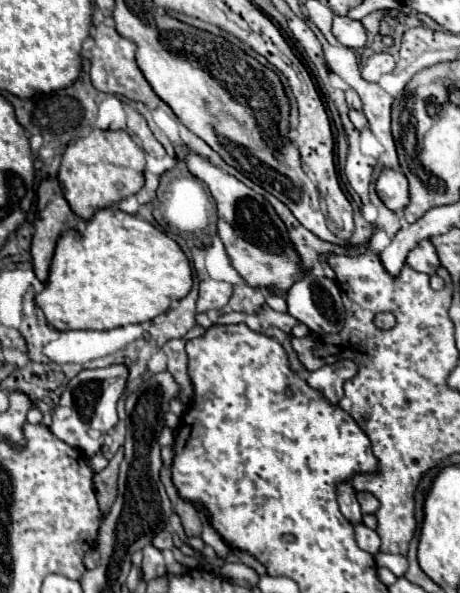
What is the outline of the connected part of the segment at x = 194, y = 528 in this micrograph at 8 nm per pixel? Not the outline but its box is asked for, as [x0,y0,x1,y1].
[160,446,202,537]

